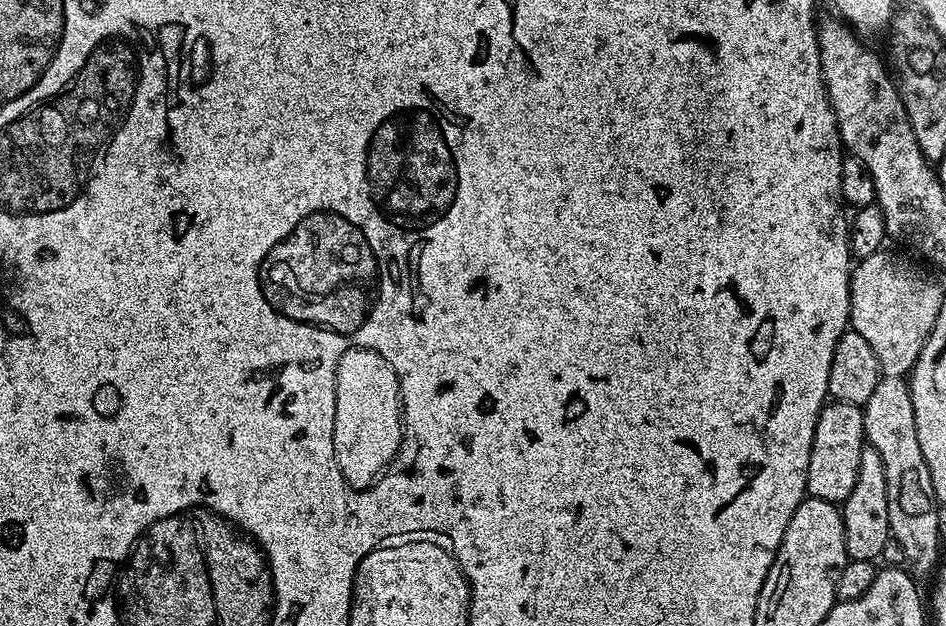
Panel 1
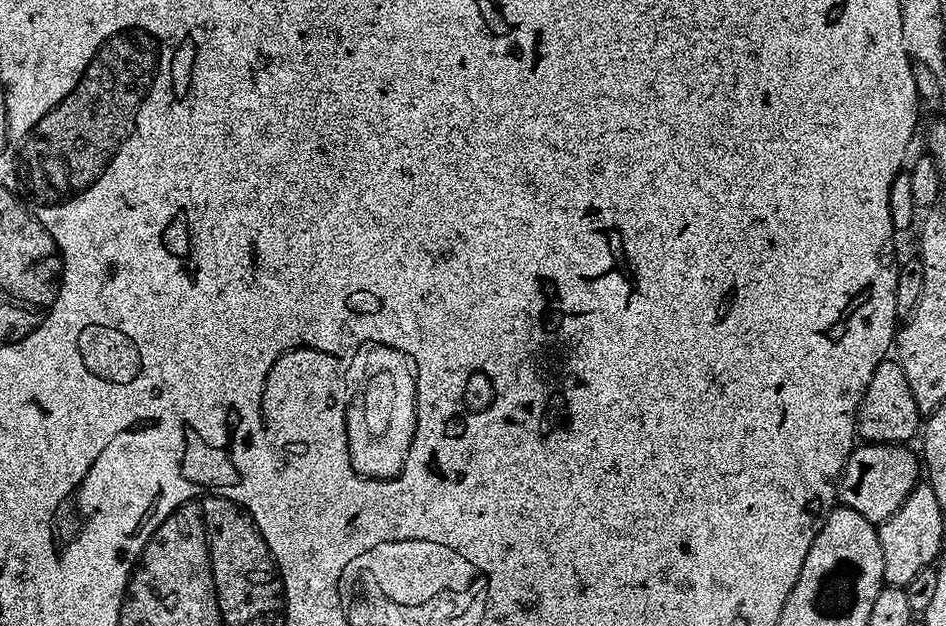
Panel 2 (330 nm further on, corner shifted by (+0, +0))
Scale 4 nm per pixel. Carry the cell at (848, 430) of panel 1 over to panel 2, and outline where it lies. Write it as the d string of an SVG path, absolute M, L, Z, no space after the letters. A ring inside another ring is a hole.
M861 443L853 447L838 485L838 500L841 505L866 518L874 525L881 525L906 502L908 495L916 489L922 476L922 464L904 444Z

